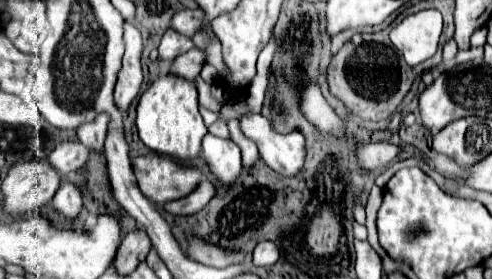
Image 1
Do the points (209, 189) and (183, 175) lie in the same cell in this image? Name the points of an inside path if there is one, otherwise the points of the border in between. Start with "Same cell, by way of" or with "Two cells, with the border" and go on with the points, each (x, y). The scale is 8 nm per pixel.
Two cells, with the border (164, 205), (167, 202), (179, 200), (180, 197), (187, 196), (187, 194), (190, 194), (200, 184), (200, 181), (203, 179)

